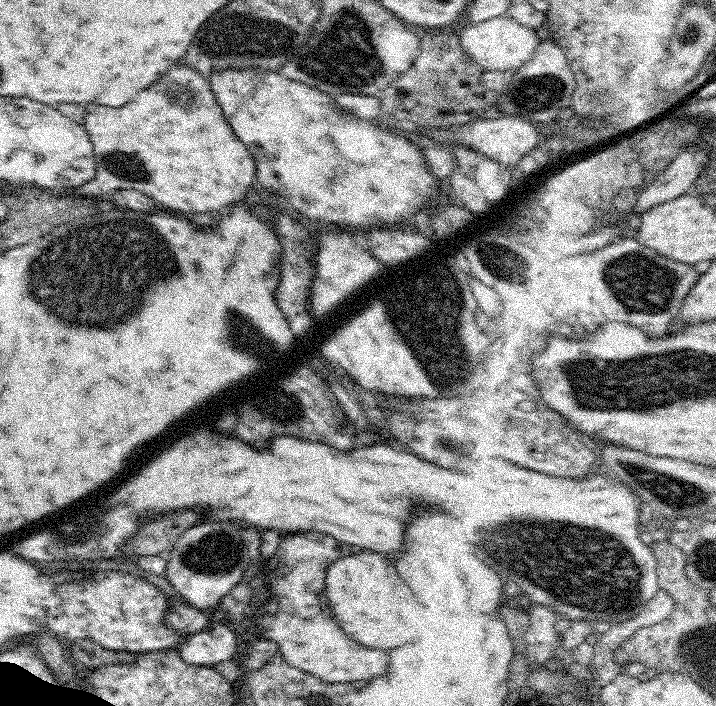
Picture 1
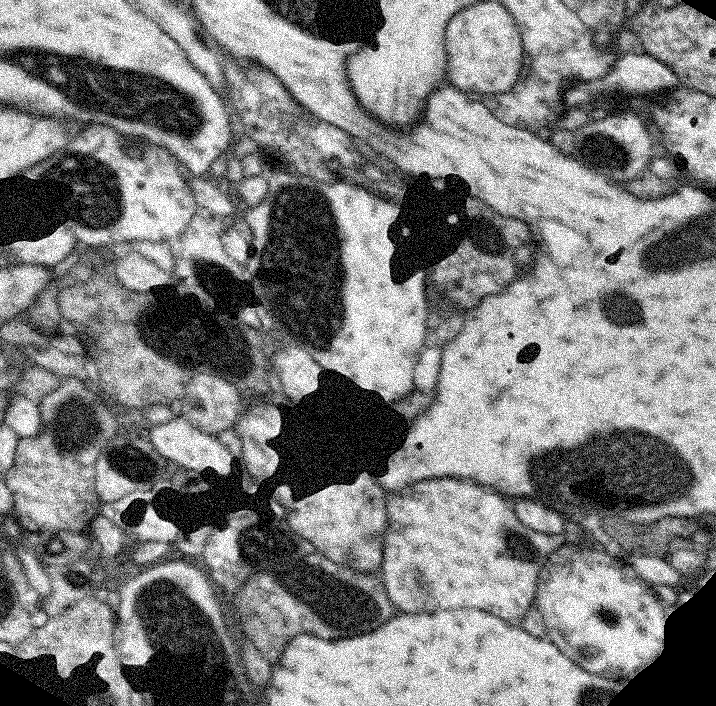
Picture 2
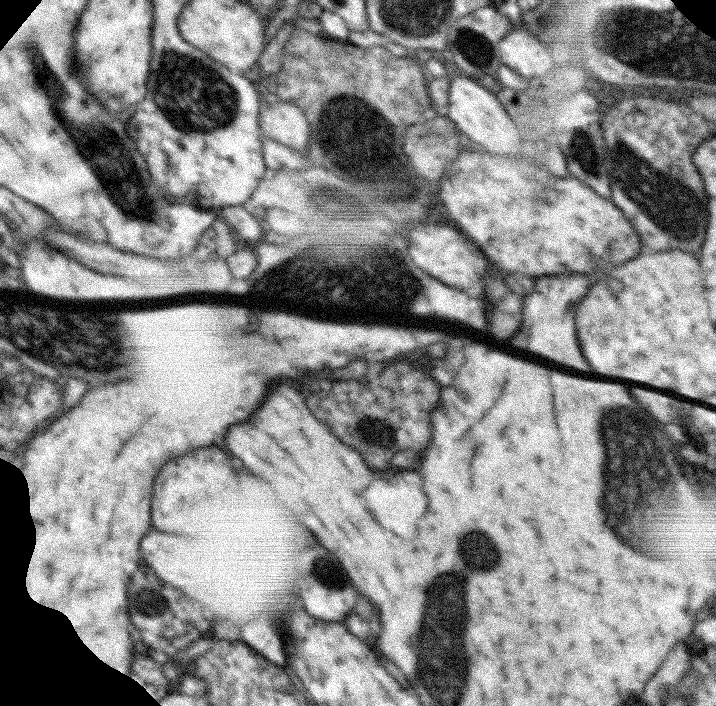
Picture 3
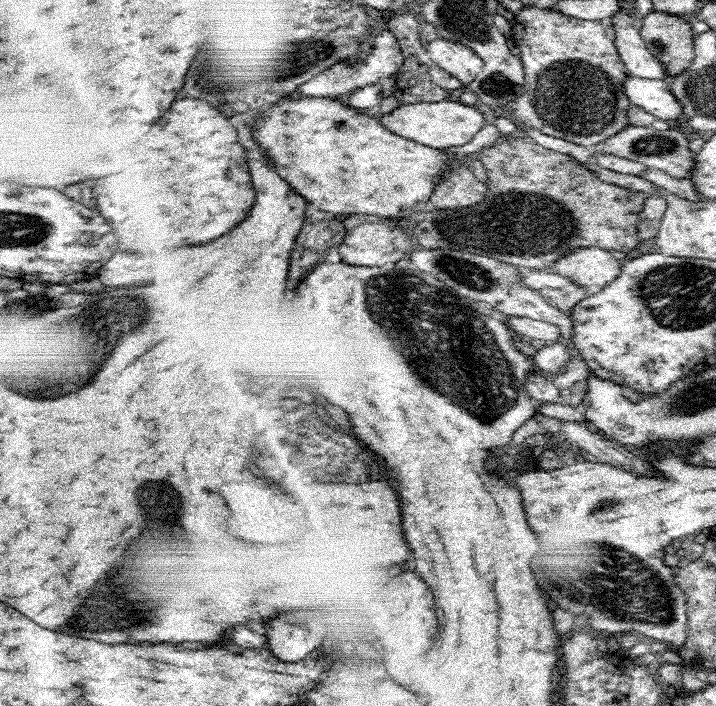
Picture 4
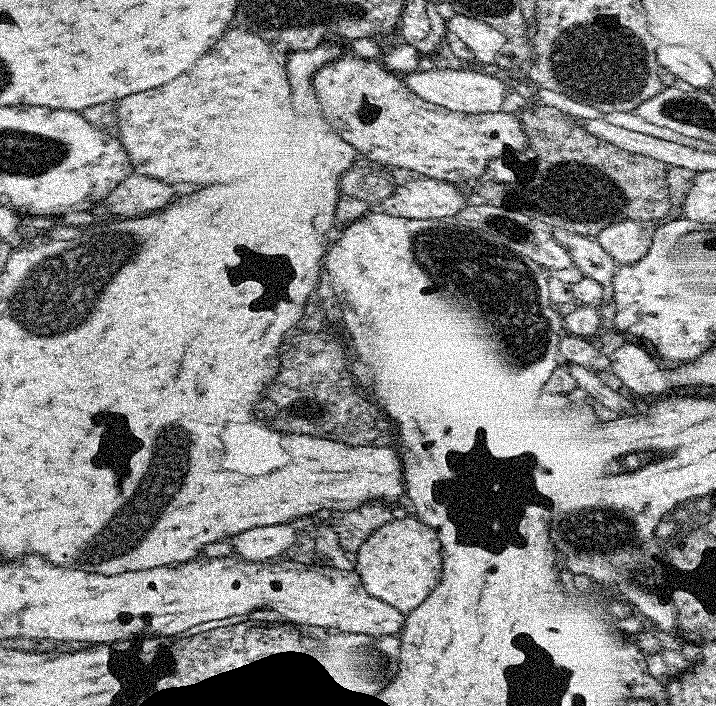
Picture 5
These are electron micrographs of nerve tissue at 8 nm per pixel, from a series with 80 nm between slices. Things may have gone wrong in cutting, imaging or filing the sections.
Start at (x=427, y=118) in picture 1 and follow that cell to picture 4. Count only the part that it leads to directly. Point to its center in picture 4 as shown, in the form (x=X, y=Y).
(x=414, y=86)

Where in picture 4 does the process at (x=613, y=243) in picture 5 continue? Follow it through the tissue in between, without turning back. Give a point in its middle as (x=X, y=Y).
(x=592, y=266)

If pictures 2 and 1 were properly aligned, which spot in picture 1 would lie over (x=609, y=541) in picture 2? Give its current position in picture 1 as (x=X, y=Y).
(x=62, y=199)

